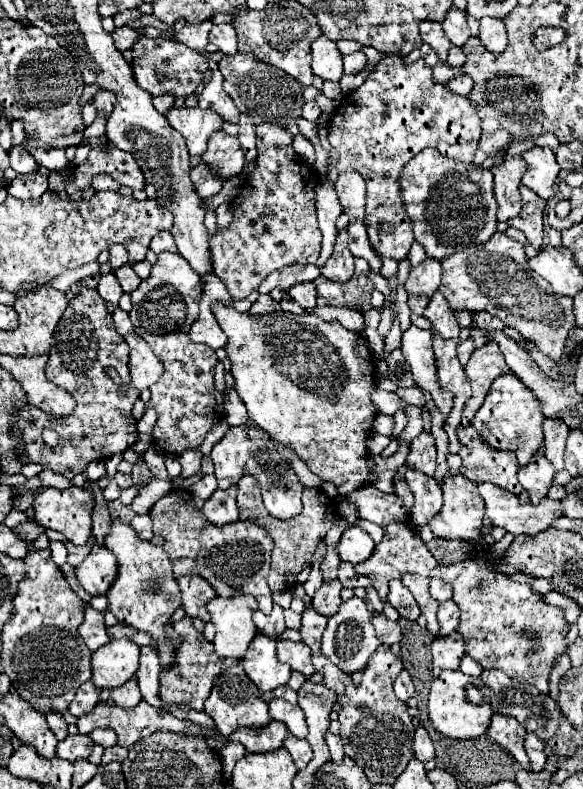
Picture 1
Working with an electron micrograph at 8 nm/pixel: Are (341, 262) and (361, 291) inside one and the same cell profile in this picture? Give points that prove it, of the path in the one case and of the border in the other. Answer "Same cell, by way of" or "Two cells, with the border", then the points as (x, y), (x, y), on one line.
Two cells, with the border (321, 276), (326, 277), (331, 281), (336, 281), (337, 283), (346, 283), (347, 281), (349, 281), (349, 279), (351, 279), (354, 273), (354, 258)

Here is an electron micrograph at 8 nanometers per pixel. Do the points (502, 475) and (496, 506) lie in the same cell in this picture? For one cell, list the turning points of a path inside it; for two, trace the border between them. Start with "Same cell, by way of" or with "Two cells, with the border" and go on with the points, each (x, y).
Two cells, with the border (475, 485), (478, 482), (493, 482), (497, 487), (502, 487), (517, 495), (522, 504), (530, 502)

